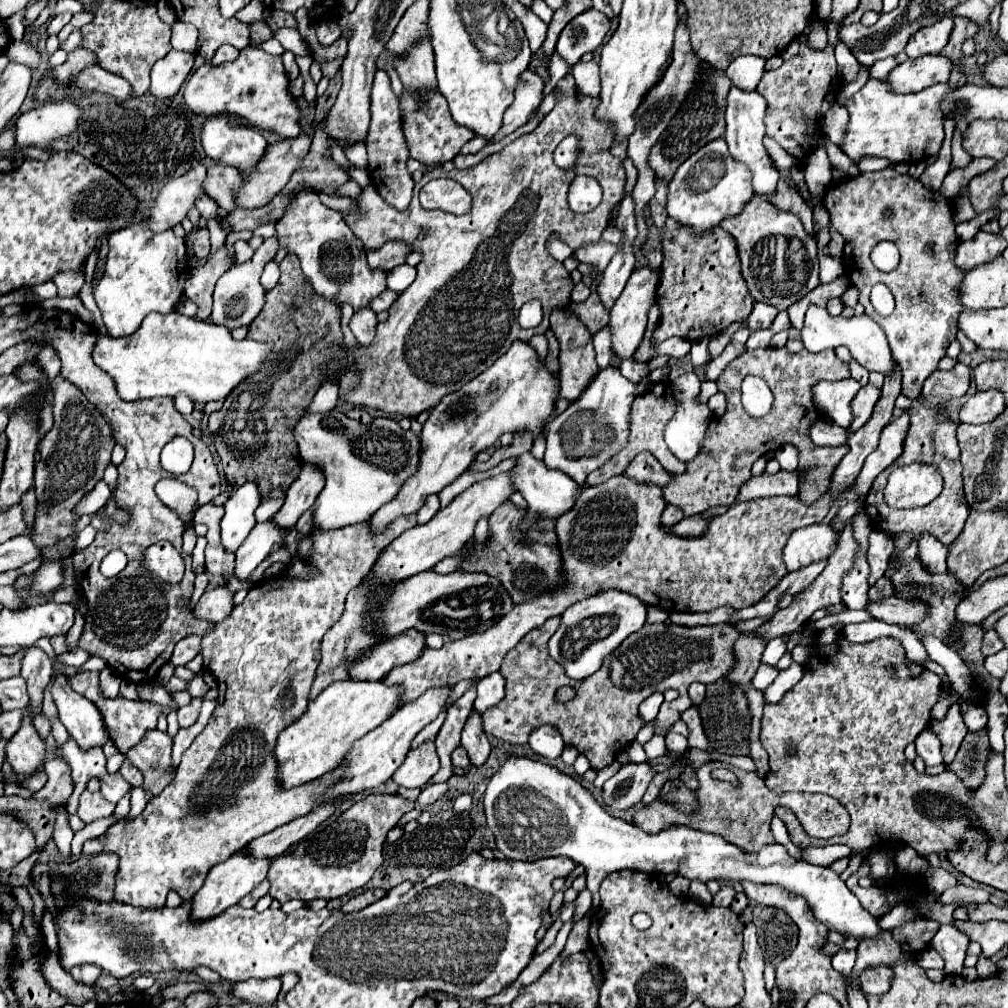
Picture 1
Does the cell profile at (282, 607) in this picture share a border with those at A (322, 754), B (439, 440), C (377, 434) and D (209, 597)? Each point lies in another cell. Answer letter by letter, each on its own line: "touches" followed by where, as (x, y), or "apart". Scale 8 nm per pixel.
A: touches (278, 761)
B: touches (388, 527)
C: touches (339, 528)
D: touches (225, 616)

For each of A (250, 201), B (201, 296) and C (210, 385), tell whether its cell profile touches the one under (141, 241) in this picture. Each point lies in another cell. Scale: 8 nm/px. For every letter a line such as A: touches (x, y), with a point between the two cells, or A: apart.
A: apart
B: touches (185, 280)
C: touches (141, 323)

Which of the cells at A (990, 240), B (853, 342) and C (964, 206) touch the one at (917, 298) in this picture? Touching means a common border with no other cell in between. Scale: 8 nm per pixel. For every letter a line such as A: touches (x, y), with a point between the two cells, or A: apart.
A: touches (955, 256)
B: touches (884, 334)
C: touches (951, 213)

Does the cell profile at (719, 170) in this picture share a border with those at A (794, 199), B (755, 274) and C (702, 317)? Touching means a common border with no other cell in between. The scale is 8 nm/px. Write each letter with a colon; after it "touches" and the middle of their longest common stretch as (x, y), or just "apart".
A: apart
B: touches (737, 212)
C: touches (707, 231)

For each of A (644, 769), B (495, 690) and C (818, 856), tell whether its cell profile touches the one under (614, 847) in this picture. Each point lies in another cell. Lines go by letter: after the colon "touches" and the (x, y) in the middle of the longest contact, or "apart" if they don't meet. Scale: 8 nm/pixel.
A: touches (607, 808)
B: apart
C: touches (816, 864)

